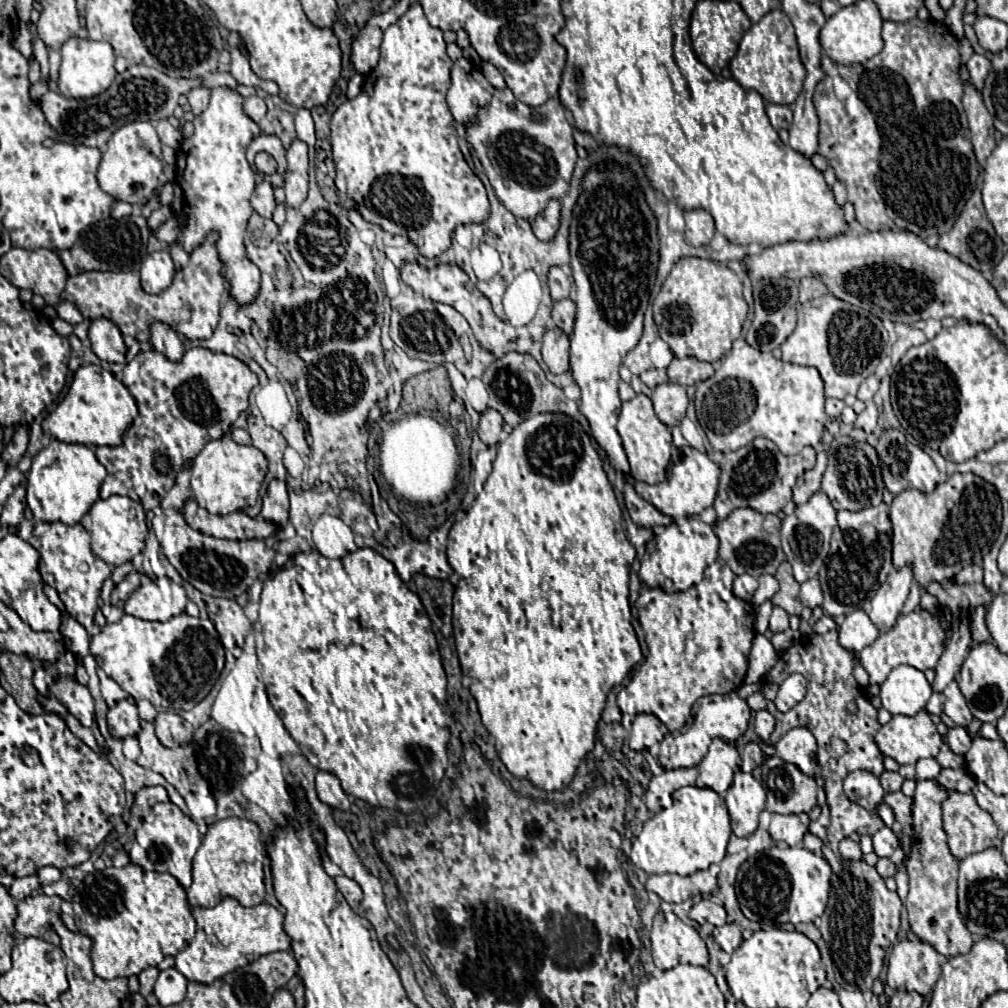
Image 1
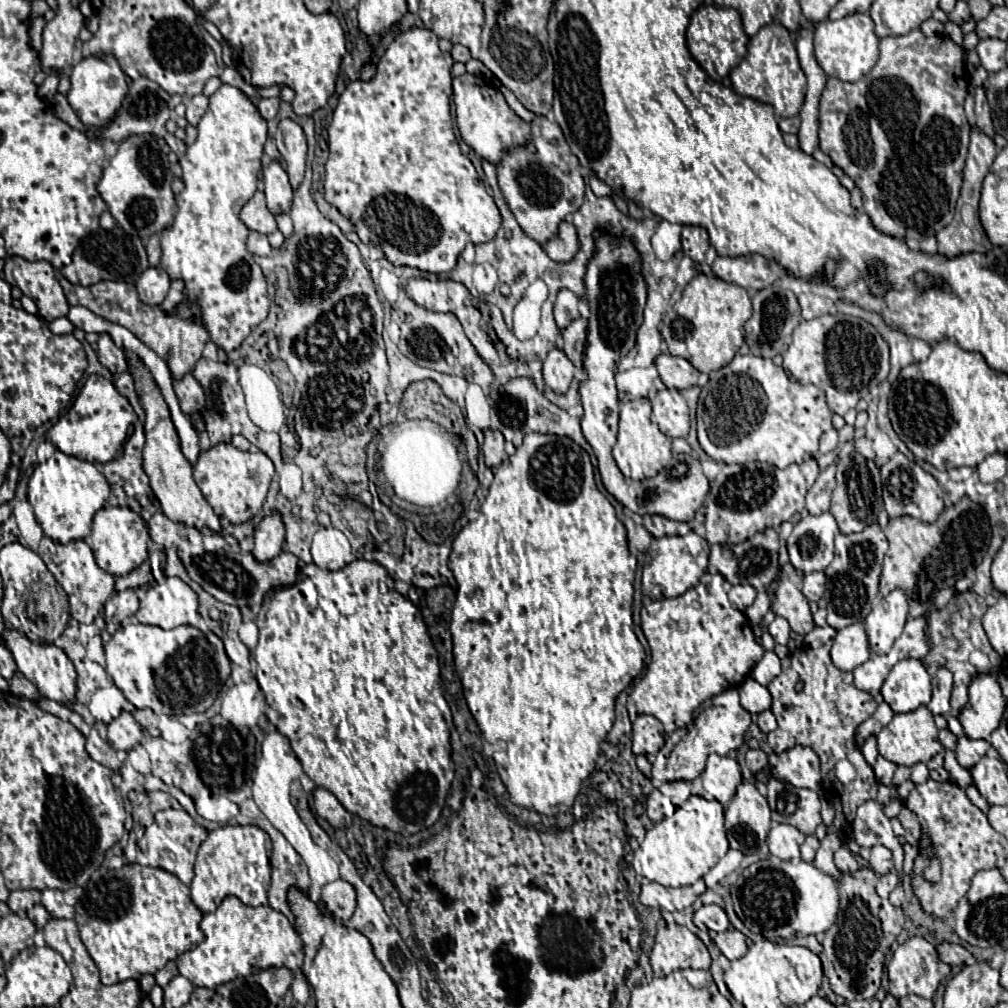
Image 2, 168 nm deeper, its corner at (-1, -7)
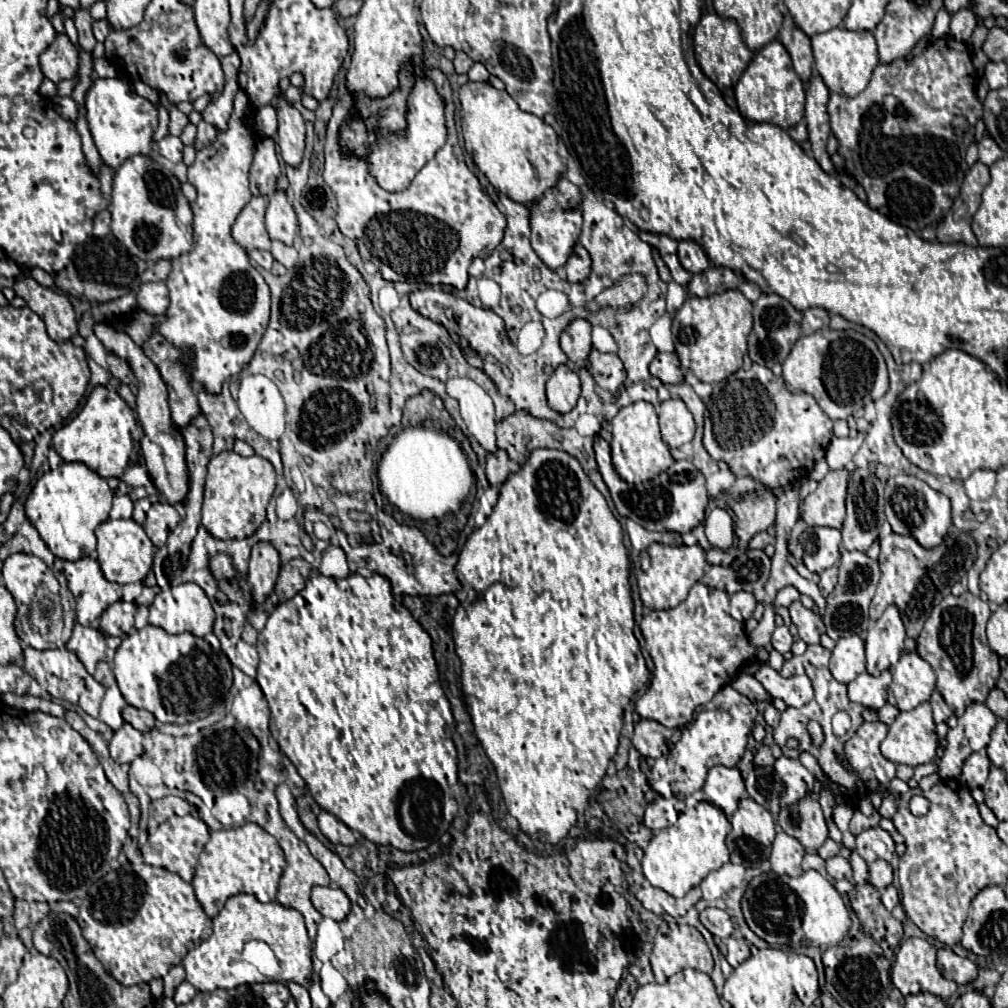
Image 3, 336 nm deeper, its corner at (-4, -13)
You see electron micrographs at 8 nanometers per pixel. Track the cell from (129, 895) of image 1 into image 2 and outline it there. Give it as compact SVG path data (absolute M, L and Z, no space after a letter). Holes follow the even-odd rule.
M128 863L118 871L106 871L100 879L92 879L80 901L76 903L76 925L80 937L94 959L100 981L104 985L114 985L126 979L140 979L146 973L156 973L168 961L174 961L182 953L196 947L204 935L200 931L202 911L190 899L190 887L186 887L176 875L156 867L142 867L138 863Z

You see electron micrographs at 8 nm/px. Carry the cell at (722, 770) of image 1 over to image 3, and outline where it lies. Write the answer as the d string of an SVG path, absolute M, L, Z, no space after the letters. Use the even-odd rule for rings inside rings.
M723 765L709 769L703 793L707 803L723 809L723 813L731 817L737 811L737 803L741 795L745 793L745 785L743 785L743 777L739 769L735 767L729 769Z

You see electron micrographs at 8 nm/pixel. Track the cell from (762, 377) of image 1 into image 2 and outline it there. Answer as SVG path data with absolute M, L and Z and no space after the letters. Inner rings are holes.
M736 355L726 367L710 373L710 381L702 387L702 405L698 407L698 441L708 457L722 463L768 461L776 467L802 463L818 455L818 439L824 431L832 429L832 411L826 405L826 395L812 383L790 379L782 367L770 359L756 355Z

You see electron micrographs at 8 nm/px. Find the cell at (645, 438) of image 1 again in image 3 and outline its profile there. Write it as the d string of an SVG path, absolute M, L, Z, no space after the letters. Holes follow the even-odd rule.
M637 401L633 405L621 407L619 413L609 421L611 425L611 457L612 463L619 476L629 485L633 485L635 478L645 481L653 479L665 469L673 465L673 457L669 453L669 447L663 443L659 425L657 425L657 413L655 407L647 401Z

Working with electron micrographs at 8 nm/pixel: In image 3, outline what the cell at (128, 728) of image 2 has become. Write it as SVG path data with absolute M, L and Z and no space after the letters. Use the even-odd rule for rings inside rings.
M123 723L123 727L113 735L109 751L117 763L131 763L143 753L143 733L139 733L133 725Z

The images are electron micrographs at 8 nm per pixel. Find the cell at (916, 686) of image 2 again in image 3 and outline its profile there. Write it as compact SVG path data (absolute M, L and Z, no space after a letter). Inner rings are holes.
M903 653L899 663L893 669L893 681L889 685L889 703L899 711L911 711L923 701L929 701L929 695L935 689L933 667L921 659L917 653Z

